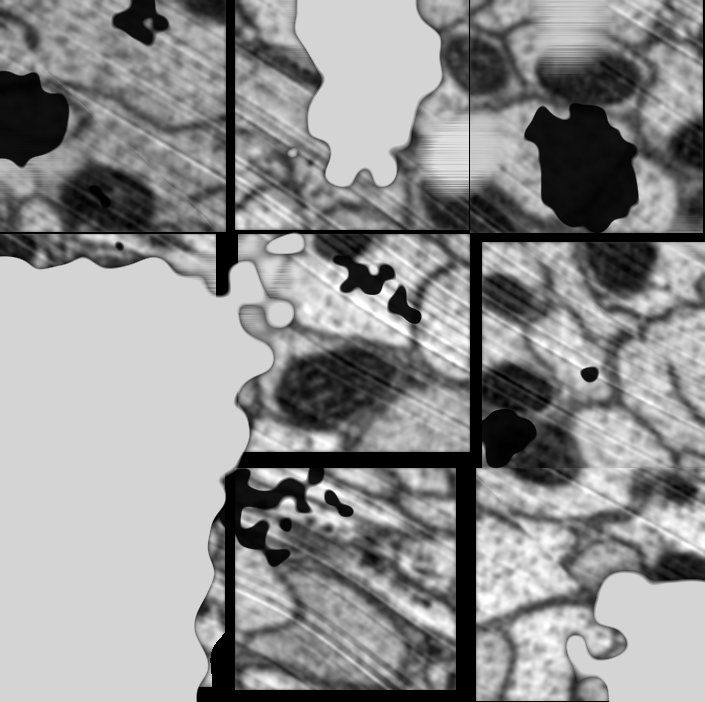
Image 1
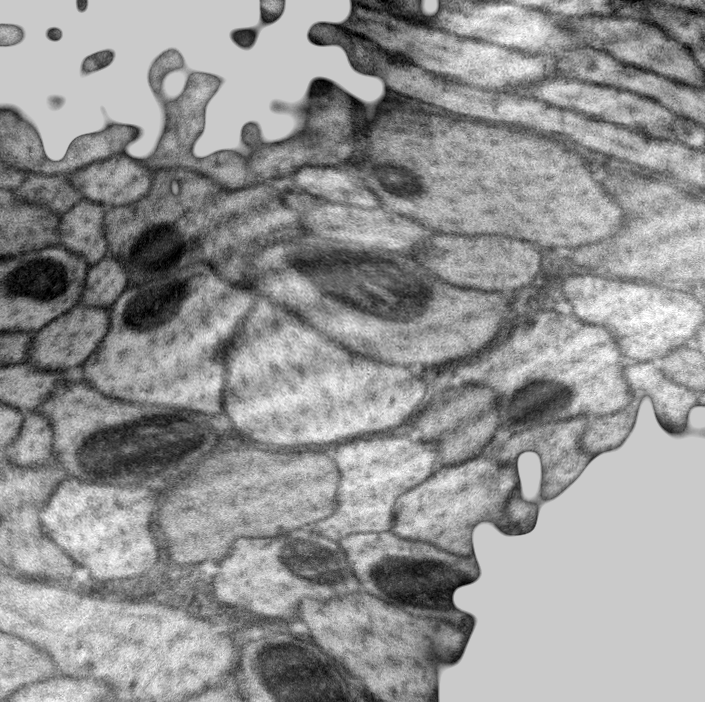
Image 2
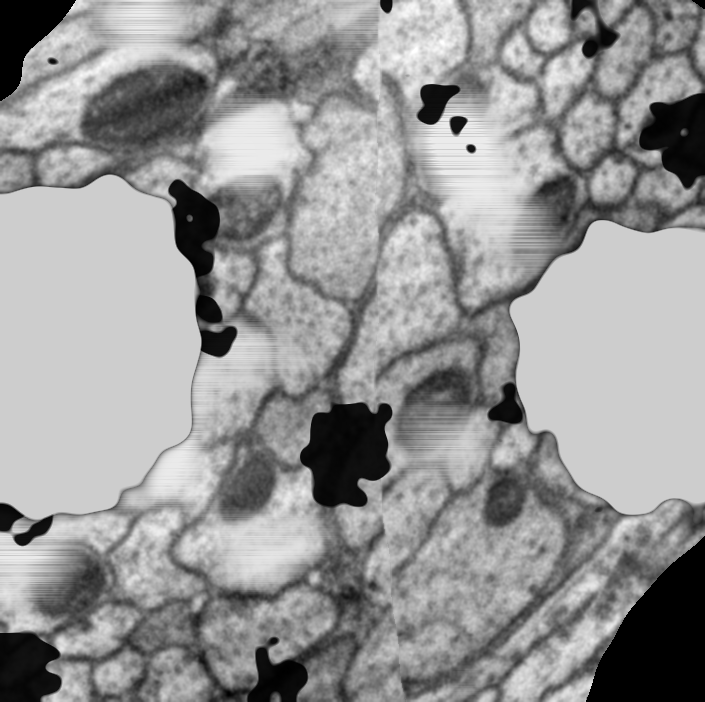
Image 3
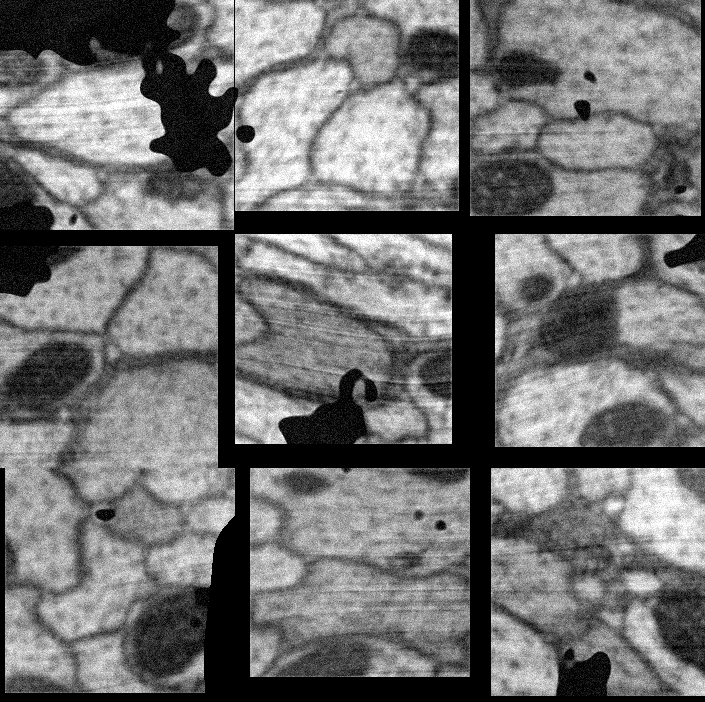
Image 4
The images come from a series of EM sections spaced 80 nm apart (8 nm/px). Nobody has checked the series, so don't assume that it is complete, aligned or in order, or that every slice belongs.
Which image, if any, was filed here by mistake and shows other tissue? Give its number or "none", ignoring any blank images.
none

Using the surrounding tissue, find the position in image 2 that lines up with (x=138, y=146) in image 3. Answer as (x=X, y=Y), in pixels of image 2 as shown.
(x=328, y=667)

